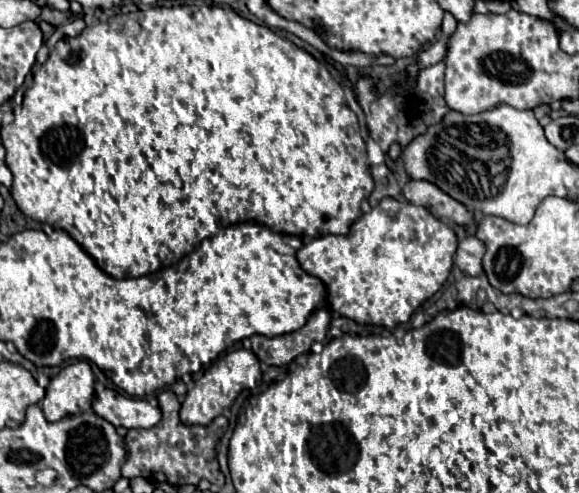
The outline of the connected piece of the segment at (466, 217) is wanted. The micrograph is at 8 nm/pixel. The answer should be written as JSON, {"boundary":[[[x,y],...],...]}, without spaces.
{"boundary":[[[409,179],[407,185],[403,187],[403,195],[407,201],[415,205],[425,205],[435,217],[443,221],[453,221],[457,225],[467,225],[473,221],[473,215],[467,207],[463,207],[461,203],[455,203],[455,199],[439,191],[439,187],[435,187],[433,183]]]}

